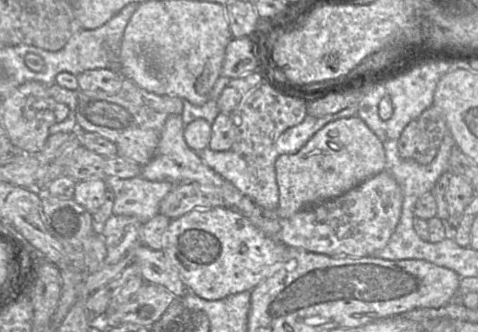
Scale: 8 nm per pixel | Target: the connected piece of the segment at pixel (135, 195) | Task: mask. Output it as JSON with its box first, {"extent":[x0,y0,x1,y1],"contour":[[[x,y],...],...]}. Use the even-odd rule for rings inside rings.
{"extent":[105,176,180,224],"contour":[[[141,176],[129,179],[106,177],[105,181],[108,190],[114,196],[114,205],[112,209],[113,215],[134,217],[142,224],[147,223],[159,213],[160,202],[173,188],[173,184],[180,184],[161,181],[150,181]]]}

